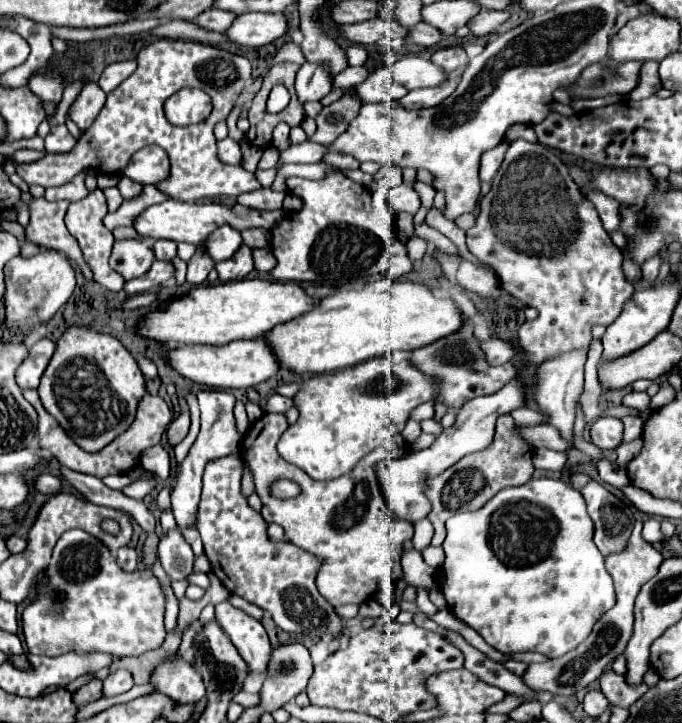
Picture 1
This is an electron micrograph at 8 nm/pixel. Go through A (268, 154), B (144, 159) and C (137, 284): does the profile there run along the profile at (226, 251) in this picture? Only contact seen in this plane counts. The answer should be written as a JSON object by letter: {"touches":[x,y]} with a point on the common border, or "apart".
{"A":"apart","B":"apart","C":"apart"}

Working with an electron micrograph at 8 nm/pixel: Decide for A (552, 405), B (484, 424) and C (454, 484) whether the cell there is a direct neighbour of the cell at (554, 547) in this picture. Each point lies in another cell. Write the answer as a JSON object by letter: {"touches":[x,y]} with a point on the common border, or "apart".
{"A":"apart","B":"apart","C":{"touches":[481,507]}}

